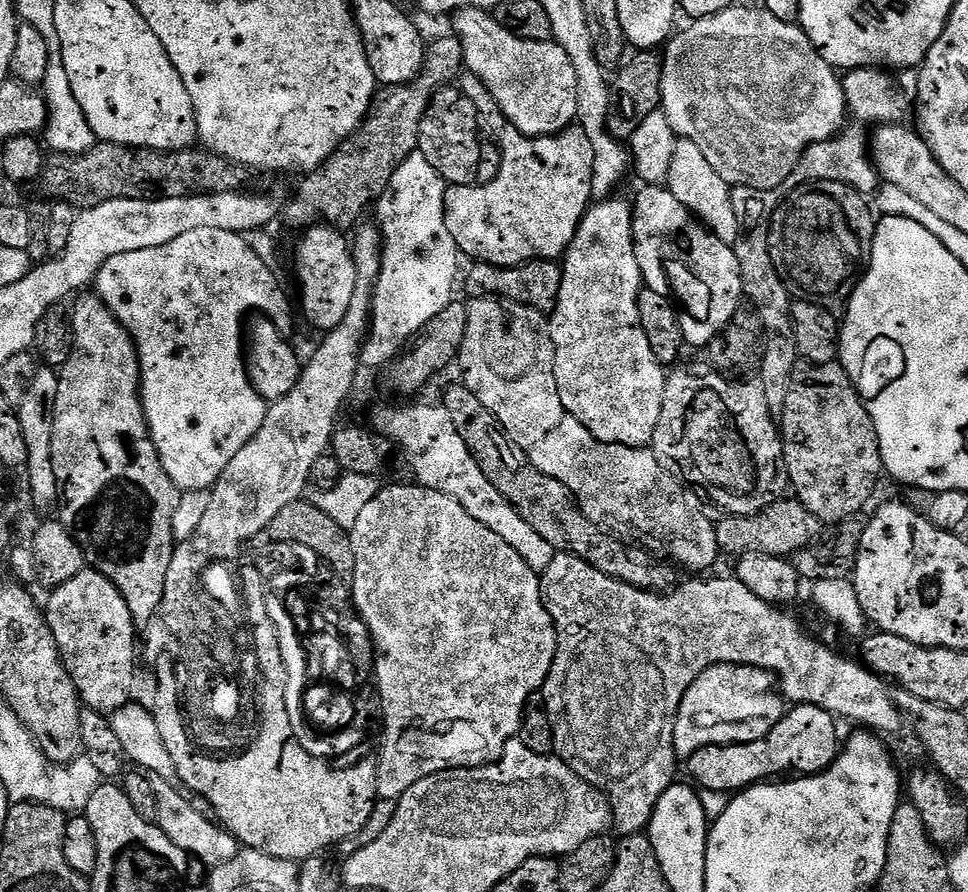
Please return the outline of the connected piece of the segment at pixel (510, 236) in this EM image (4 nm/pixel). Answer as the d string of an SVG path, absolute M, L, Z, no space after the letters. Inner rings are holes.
M467 70L461 71L458 77L458 87L462 94L466 94L466 98L470 98L470 102L474 102L474 110L480 119L480 127L485 133L488 132L496 139L496 144L500 147L500 169L496 172L496 177L489 184L484 184L481 188L477 186L452 186L444 193L444 218L446 220L446 230L450 230L450 238L454 238L454 242L460 247L461 253L465 257L473 256L473 261L482 264L493 264L499 268L513 268L519 264L525 264L531 260L555 260L559 261L567 252L570 242L574 238L574 234L578 230L578 226L582 222L582 218L589 210L593 203L592 179L594 178L594 149L590 147L590 138L586 138L586 134L578 126L564 129L563 132L556 136L538 136L531 137L522 134L515 126L508 121L502 114L502 110L498 106L498 102L494 102L494 98L486 90L486 86L482 86L482 82L473 72Z

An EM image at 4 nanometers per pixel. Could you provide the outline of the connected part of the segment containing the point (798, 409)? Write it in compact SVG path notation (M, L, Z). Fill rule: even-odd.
M797 363L788 380L786 406L778 416L780 439L784 441L784 470L787 483L810 514L817 516L825 525L840 524L861 515L860 511L872 500L876 483L885 475L878 434L874 422L860 401L849 369L839 363L810 364Z

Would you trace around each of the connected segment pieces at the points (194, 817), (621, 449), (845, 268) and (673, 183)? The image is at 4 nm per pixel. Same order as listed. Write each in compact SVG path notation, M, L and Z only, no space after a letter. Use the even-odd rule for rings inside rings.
M147 774L146 782L148 782L149 790L152 791L152 800L156 803L155 823L159 824L166 838L174 842L174 846L187 852L193 860L200 861L205 869L211 870L220 864L230 862L230 858L234 858L242 851L240 841L231 836L215 819L194 810L192 800L173 781L162 778L159 774Z
M565 415L561 423L554 427L554 430L550 430L550 434L547 434L542 442L535 443L526 455L528 462L538 470L542 470L542 474L550 478L558 478L562 486L571 490L576 505L584 511L585 516L593 517L601 528L623 538L629 545L641 544L646 551L656 555L653 557L663 558L675 565L677 569L685 568L686 571L692 572L688 574L707 573L704 571L716 559L721 559L716 525L713 517L710 518L704 513L705 505L701 497L670 475L658 462L651 447L631 448L602 442L594 438L594 434L590 434L590 430L582 426L582 422L578 422L570 415Z
M820 180L795 188L778 206L768 231L770 258L793 300L814 302L814 306L822 306L834 313L839 313L851 300L854 290L868 270L878 223L873 205L864 200L867 200L865 193L851 188L849 184Z
M677 139L666 186L672 191L674 198L678 198L678 202L682 202L682 206L686 206L686 210L690 210L709 232L713 232L722 242L735 245L740 233L740 223L734 202L730 202L732 188L718 174L718 170L714 170L714 166L706 162L706 154L702 154L702 150L694 146L694 142Z

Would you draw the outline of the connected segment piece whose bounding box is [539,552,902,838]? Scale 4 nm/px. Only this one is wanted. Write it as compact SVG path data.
M565 552L557 554L550 562L550 566L546 566L546 570L539 573L539 577L542 602L556 627L556 653L542 689L542 703L548 712L550 726L554 734L554 752L562 762L566 762L566 766L570 766L570 770L574 770L574 774L578 774L578 778L582 778L587 784L594 786L607 798L608 805L612 808L612 824L621 832L621 837L638 836L647 829L658 798L677 779L676 763L678 763L678 757L674 750L674 722L678 714L678 706L682 702L686 690L698 678L698 674L702 674L715 664L749 664L752 668L761 668L771 672L782 685L783 695L790 700L792 696L791 703L793 705L818 706L829 712L831 716L837 718L845 716L846 719L853 720L856 726L861 729L885 734L884 732L896 732L900 728L901 710L893 700L893 693L890 691L889 685L881 677L869 672L855 659L853 659L854 661L847 660L846 657L831 652L826 645L819 644L814 637L807 636L800 629L799 622L784 613L787 611L762 602L762 598L758 598L758 594L750 594L750 590L746 590L746 586L742 586L742 582L738 579L704 580L708 578L692 578L689 579L692 580L689 584L681 583L675 590L661 594L649 592L646 588L635 588L626 582L610 578L606 574L602 574L602 570L594 570L594 566L582 562L582 558L571 556Z

